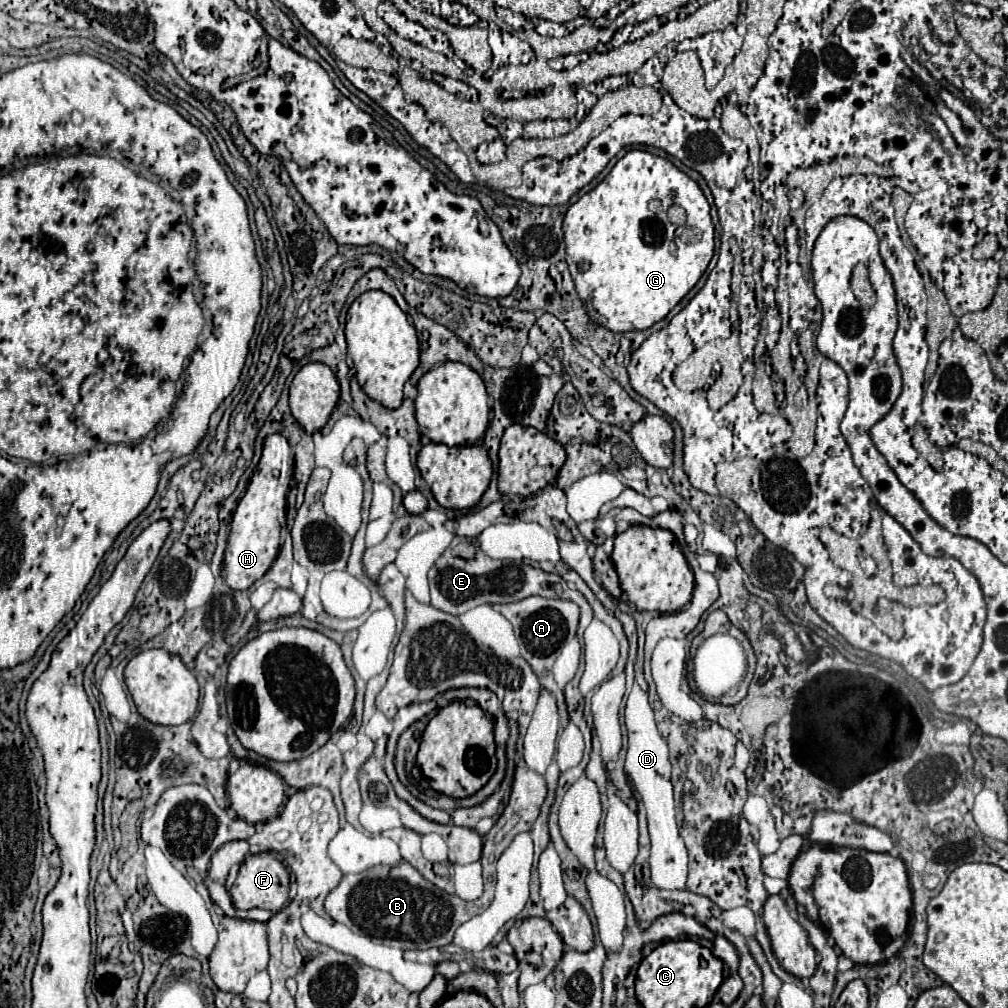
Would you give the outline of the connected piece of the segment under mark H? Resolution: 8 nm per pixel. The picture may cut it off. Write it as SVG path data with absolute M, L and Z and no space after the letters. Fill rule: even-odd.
M273 434L265 438L263 456L253 472L247 492L237 504L231 520L231 532L227 540L223 578L233 590L251 588L273 564L281 546L281 528L285 526L285 506L289 480L293 476L293 452L285 436Z

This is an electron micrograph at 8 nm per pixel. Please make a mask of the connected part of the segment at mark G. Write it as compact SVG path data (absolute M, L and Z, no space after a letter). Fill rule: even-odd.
M643 150L627 152L597 188L571 204L563 220L569 272L581 302L591 314L591 320L609 332L647 330L655 322L663 320L697 284L713 258L715 226L710 210L709 202L697 182L673 166L667 158L653 156ZM673 204L681 206L687 214L683 226L669 222L667 212Z

